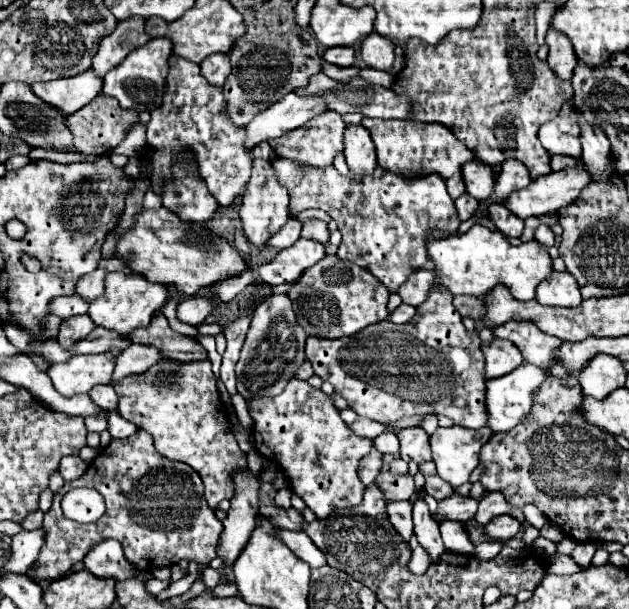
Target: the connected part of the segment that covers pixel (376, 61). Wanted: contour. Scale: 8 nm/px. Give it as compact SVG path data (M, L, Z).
M370 32L360 44L360 54L366 66L376 70L390 70L394 62L394 44L390 38L382 38L378 32Z

